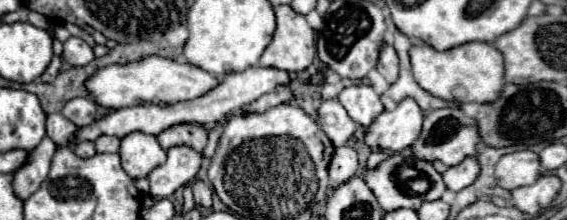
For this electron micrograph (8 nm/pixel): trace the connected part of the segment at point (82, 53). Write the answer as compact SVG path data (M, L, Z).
M70 37L66 43L64 43L64 53L62 57L74 65L74 67L82 67L82 65L88 65L90 61L94 61L94 51L92 47L82 41L80 37Z

